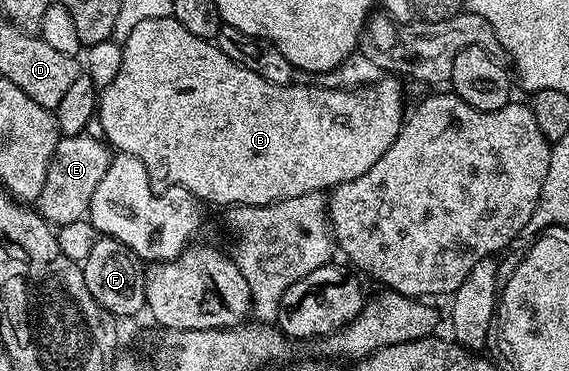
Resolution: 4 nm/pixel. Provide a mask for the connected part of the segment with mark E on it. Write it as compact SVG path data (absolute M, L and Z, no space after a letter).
M89 135L61 136L57 141L47 178L43 182L43 190L35 201L36 211L40 212L41 217L51 226L86 219L91 198L95 194L95 186L99 186L103 174L107 174L111 159L110 145L96 135Z

